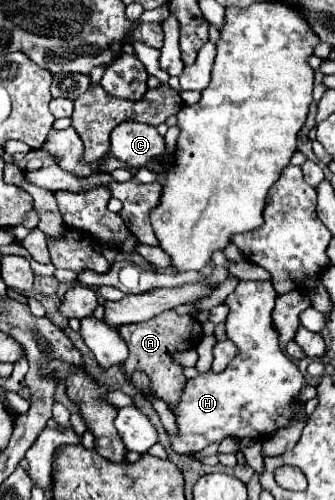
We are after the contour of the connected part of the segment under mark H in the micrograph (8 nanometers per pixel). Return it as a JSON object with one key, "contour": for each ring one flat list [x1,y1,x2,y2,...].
{"contour":[[242,281,234,289,234,293,226,297,224,305,228,305,230,309,226,319,226,335,236,345,238,353,224,371,220,373,206,371,186,381,180,403,176,405,176,409,172,409,176,417,178,433,168,437,170,437,170,445,174,453,190,455,190,453,202,451,204,447,212,443,222,443,226,437,234,437,236,441,242,441,242,439,264,441,274,431,290,427,294,421,306,421,306,411,304,411,306,403,300,401,300,391,304,389,306,379,302,371,298,369,298,365,280,349,278,331,274,331,274,323,270,319,274,309,274,299,276,299,276,291,270,281]]}

